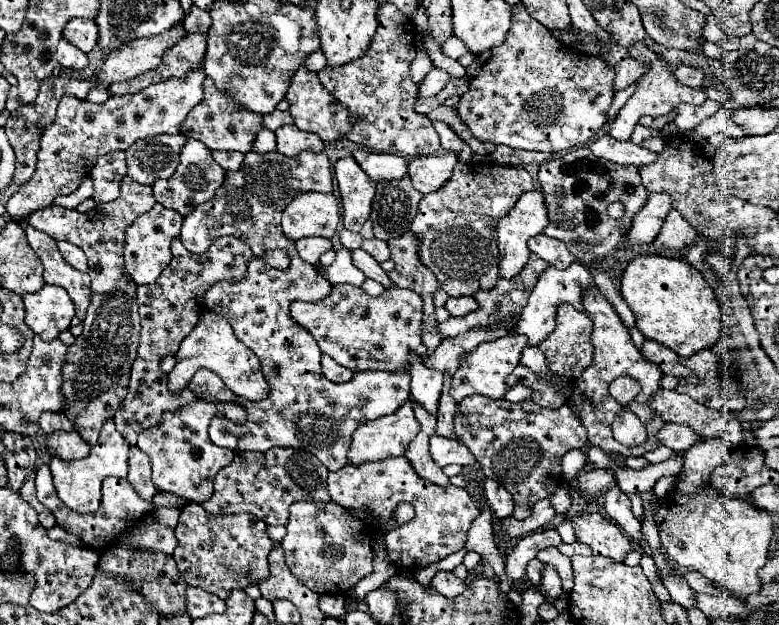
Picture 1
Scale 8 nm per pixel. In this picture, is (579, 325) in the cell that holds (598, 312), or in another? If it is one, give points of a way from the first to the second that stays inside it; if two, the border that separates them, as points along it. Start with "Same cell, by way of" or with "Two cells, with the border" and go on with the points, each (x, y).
Two cells, with the border (573, 383), (591, 366), (594, 358), (594, 346), (591, 344), (592, 323), (590, 323), (588, 316), (584, 312)

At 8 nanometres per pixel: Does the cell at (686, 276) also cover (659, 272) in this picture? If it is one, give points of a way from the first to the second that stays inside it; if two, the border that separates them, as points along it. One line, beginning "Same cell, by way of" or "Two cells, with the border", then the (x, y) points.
Same cell, by way of (671, 277)

